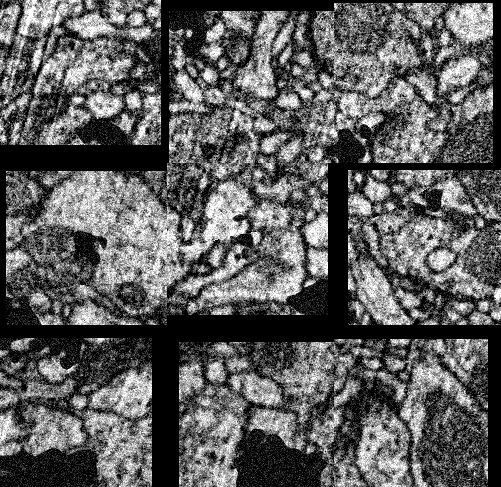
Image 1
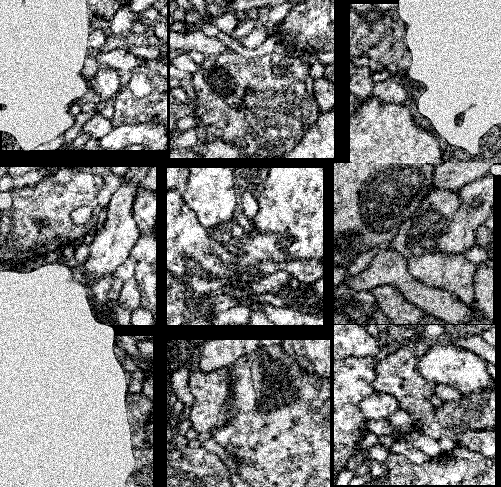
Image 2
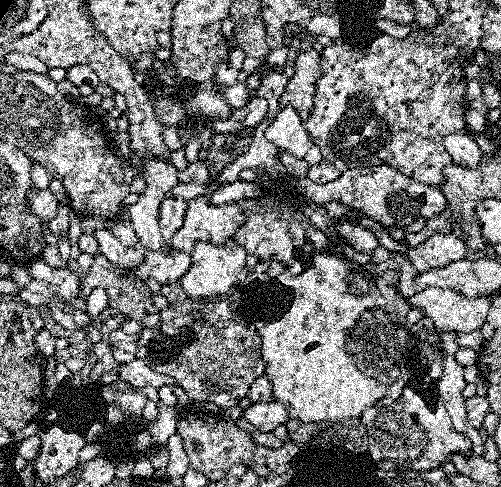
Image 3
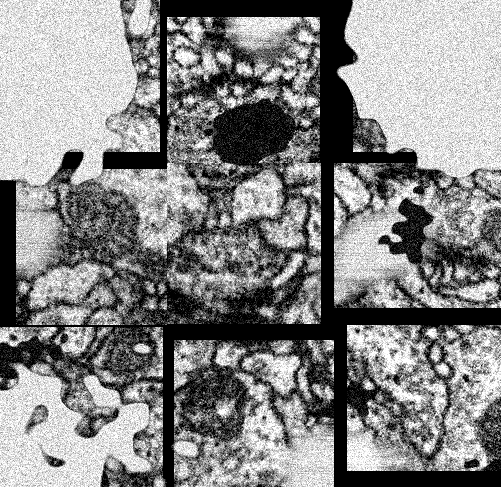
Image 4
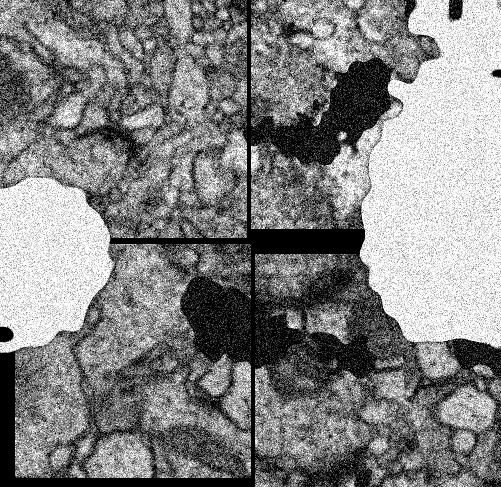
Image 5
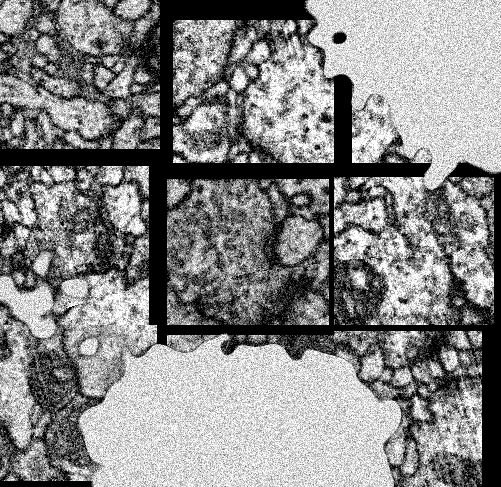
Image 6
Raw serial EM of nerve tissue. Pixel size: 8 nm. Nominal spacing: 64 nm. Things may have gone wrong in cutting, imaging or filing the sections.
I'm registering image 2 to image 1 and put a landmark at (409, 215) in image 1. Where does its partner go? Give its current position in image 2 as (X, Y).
(70, 179)

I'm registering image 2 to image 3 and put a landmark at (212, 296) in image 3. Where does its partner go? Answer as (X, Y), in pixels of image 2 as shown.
(238, 152)

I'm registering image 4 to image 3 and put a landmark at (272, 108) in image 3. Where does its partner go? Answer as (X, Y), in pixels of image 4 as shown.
(305, 386)

